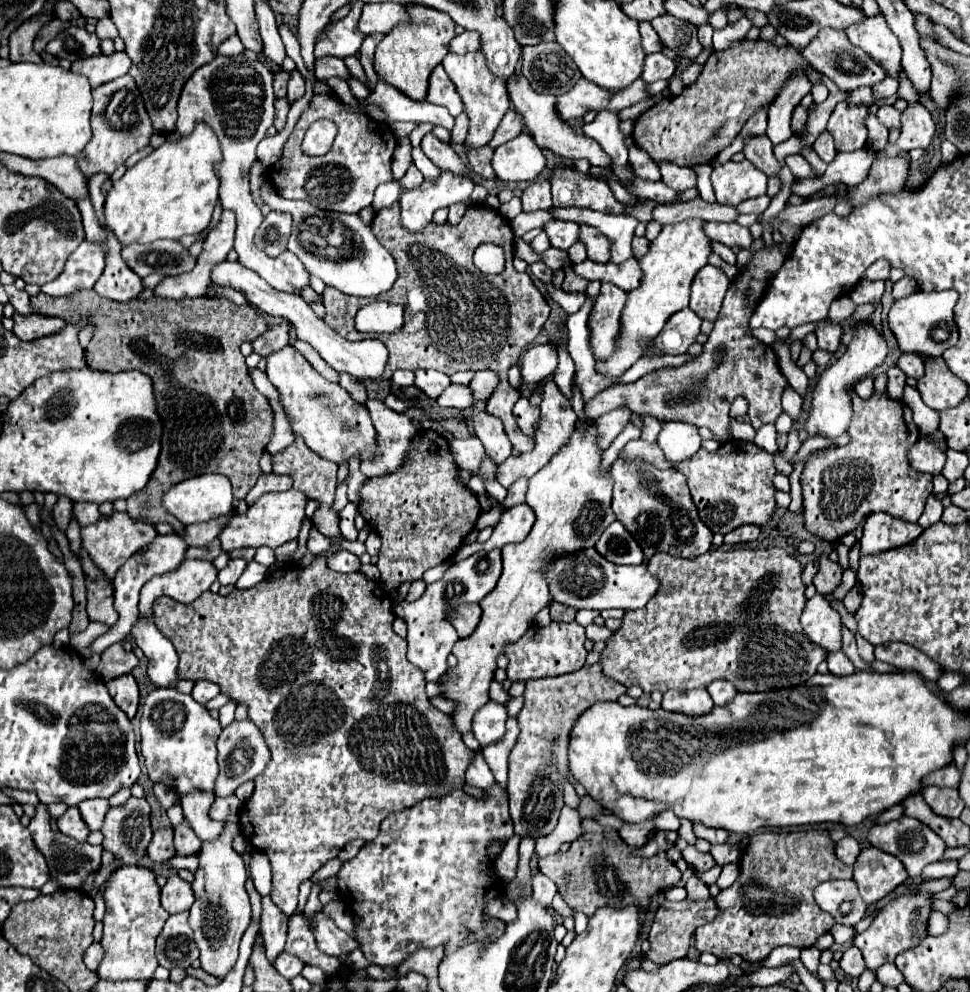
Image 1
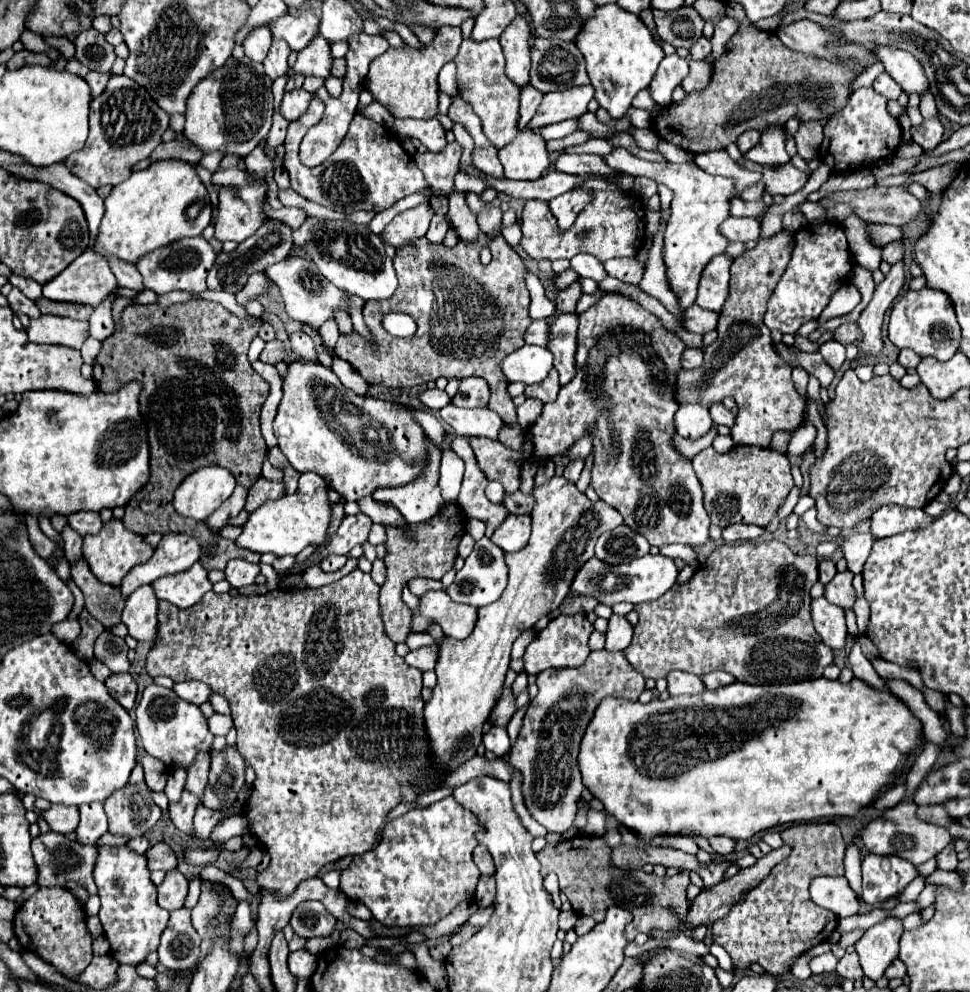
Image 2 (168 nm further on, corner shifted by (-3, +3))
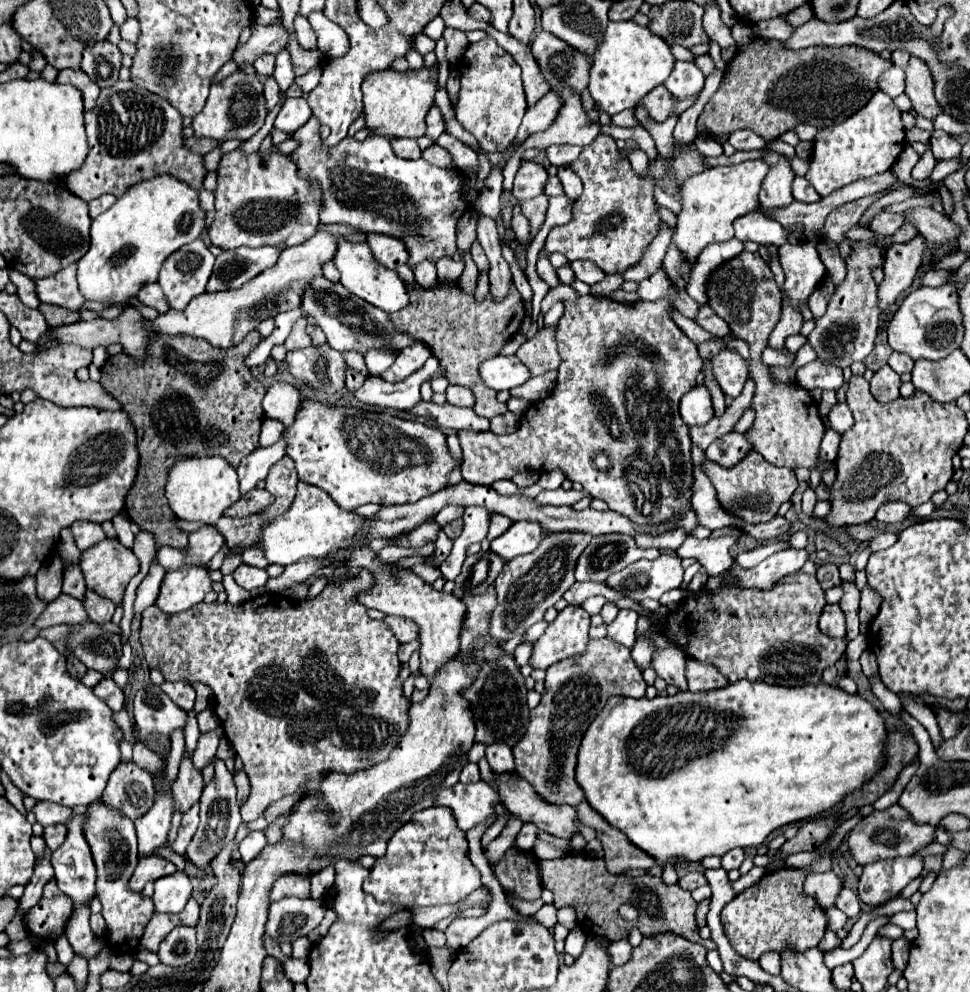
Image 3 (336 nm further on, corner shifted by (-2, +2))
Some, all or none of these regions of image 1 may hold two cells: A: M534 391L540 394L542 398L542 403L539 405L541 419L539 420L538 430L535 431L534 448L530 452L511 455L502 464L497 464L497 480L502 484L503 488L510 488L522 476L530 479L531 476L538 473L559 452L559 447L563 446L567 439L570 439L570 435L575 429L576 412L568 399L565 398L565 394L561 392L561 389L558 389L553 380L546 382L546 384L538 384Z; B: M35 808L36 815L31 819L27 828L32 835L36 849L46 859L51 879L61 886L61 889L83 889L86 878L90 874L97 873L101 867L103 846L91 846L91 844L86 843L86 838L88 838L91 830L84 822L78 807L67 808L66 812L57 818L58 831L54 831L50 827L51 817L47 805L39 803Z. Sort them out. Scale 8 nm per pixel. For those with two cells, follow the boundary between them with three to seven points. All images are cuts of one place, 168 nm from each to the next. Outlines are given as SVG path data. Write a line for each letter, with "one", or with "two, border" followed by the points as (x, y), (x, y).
A: one
B: two, border (58, 831), (61, 831), (74, 841), (85, 843)

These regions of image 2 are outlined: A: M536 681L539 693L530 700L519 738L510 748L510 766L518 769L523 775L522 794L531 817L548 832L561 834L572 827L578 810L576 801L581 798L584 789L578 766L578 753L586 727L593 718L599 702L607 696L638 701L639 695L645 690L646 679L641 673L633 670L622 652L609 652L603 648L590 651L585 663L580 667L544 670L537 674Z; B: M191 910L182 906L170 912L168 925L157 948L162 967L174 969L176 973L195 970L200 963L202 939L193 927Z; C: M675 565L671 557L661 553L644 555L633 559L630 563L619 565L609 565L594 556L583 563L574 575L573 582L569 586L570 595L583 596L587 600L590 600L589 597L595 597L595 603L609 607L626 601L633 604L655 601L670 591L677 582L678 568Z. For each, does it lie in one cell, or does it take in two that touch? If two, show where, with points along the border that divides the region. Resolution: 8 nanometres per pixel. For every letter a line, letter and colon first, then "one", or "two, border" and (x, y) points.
A: one
B: one
C: one

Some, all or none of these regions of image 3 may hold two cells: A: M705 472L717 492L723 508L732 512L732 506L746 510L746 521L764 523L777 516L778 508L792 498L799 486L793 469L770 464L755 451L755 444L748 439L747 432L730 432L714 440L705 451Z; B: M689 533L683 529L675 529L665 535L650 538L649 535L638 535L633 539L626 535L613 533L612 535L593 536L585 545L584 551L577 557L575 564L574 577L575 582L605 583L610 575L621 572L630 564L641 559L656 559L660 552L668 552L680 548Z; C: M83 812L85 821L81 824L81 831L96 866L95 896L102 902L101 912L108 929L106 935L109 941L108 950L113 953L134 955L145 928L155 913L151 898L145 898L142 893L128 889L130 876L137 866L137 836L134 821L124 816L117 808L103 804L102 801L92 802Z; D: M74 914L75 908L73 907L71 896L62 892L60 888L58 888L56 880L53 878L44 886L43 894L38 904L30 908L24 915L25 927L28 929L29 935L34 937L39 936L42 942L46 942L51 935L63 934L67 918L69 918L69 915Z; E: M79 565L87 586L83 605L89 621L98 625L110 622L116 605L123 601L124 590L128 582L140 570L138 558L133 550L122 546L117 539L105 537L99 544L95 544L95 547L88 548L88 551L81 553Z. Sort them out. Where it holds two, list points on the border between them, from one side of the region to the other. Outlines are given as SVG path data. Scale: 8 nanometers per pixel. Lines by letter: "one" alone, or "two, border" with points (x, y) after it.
A: two, border (754, 451), (751, 450), (738, 463), (729, 468), (722, 467), (709, 459), (707, 460)
B: two, border (635, 539), (635, 542), (640, 546), (652, 546), (659, 552)
C: one
D: one
E: two, border (87, 590), (90, 589), (103, 598), (109, 599), (115, 605)

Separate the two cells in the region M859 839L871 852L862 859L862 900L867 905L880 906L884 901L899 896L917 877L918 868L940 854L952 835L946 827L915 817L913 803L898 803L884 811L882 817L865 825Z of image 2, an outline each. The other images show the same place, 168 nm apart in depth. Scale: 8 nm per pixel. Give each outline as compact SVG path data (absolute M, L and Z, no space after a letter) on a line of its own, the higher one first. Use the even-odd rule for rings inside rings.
M898 803L893 808L884 811L882 817L872 819L864 826L859 837L860 843L869 852L881 856L901 857L911 862L915 868L920 868L928 859L936 857L952 839L946 827L931 824L915 817L913 803Z
M869 853L862 859L862 900L871 906L880 906L884 901L899 896L917 877L918 868L901 857L881 856Z

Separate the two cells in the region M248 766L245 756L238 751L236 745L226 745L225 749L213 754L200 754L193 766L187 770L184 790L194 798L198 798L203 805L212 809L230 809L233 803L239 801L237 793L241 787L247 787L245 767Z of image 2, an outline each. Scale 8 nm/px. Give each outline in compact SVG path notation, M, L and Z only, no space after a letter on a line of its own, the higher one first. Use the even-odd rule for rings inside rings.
M226 745L225 749L210 756L208 785L201 801L212 809L228 810L234 802L239 801L237 793L241 787L247 787L245 767L248 763L236 745Z
M200 754L193 766L187 770L187 779L184 790L187 790L199 801L204 799L205 789L208 785L210 773L210 754Z

